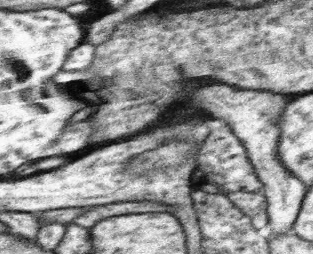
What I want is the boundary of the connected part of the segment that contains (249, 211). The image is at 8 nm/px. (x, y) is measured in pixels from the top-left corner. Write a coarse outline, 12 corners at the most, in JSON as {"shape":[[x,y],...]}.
{"shape":[[263,190],[225,196],[255,229],[270,222]]}

